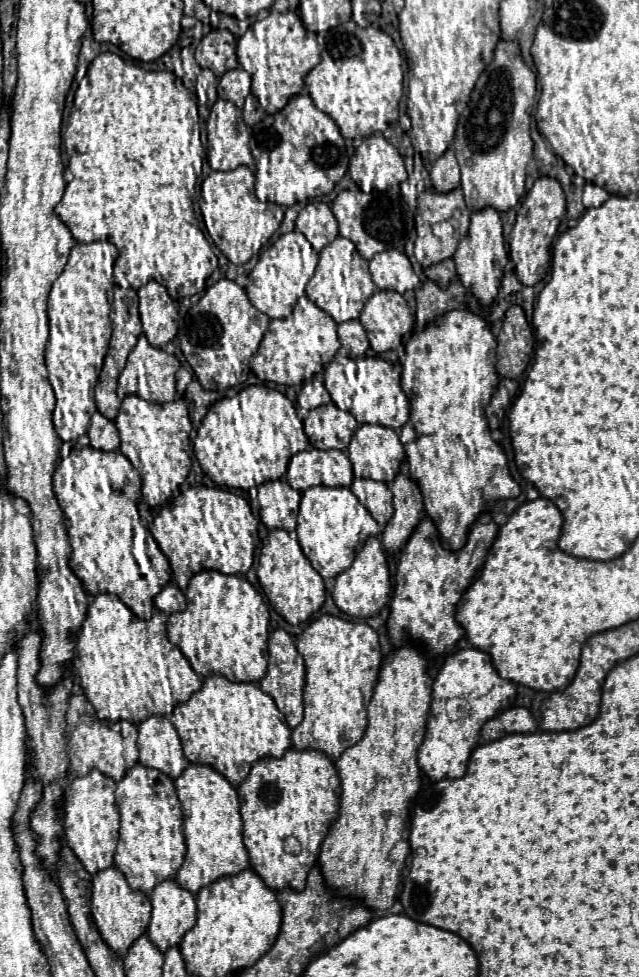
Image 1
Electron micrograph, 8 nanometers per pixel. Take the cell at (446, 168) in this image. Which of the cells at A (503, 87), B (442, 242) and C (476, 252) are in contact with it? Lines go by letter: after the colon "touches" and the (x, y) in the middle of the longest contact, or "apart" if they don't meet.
A: touches (457, 165)
B: touches (446, 192)
C: apart

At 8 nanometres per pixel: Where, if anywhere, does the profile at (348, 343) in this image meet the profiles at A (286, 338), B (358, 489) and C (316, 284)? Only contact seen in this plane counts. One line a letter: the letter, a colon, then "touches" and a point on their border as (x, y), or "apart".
A: touches (338, 340)
B: apart
C: touches (348, 320)

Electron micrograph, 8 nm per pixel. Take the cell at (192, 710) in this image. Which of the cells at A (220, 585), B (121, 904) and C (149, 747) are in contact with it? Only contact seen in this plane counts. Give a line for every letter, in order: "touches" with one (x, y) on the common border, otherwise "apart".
A: touches (229, 679)
B: apart
C: touches (179, 740)

